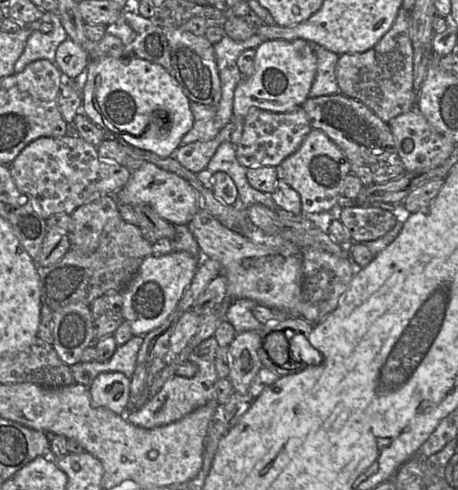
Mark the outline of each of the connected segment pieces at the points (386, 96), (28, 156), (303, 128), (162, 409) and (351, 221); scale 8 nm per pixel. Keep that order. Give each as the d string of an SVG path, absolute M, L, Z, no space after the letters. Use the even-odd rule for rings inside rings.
M401 7L393 25L375 46L362 53L339 55L335 68L339 93L359 100L389 124L396 116L416 108L413 61L411 11Z
M80 136L39 137L22 149L8 166L17 188L27 195L35 212L44 219L56 213L71 215L76 208L96 197L114 195L131 176L130 170L125 166L101 159L97 147Z
M252 107L244 117L242 137L235 146L237 159L246 168L278 167L285 158L300 147L311 129L308 117L302 108L276 113Z
M215 336L201 342L188 357L188 361L198 366L197 374L192 378L178 375L169 378L143 407L137 411L126 413L125 419L135 426L153 429L178 421L195 409L215 399L214 386L219 378L215 368L215 355L218 347Z
M345 206L338 219L354 243L376 240L389 232L397 222L390 211L373 206Z

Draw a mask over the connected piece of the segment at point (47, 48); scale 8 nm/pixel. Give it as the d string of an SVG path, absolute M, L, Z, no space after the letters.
M45 12L41 22L49 22L53 29L49 33L34 30L27 39L24 51L14 65L14 72L21 72L28 64L39 59L47 59L55 63L58 46L68 39L60 16L57 12Z

